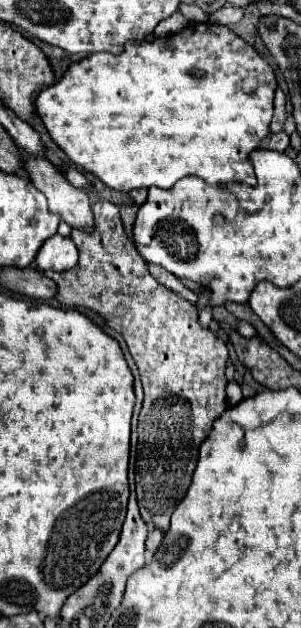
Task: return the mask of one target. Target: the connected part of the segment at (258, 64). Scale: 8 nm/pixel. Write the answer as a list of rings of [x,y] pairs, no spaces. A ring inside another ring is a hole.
[[[191,23],[183,31],[159,39],[145,39],[145,41],[129,41],[125,45],[125,51],[121,55],[109,55],[109,53],[93,53],[85,57],[79,63],[73,63],[69,71],[53,85],[45,87],[37,99],[35,99],[35,111],[45,123],[47,131],[51,133],[53,141],[67,153],[67,157],[81,165],[85,171],[93,173],[99,177],[107,187],[119,189],[119,191],[131,191],[137,187],[165,187],[169,189],[175,181],[187,177],[187,175],[197,175],[205,179],[207,183],[231,183],[231,181],[241,181],[247,185],[255,183],[253,175],[253,165],[249,155],[261,147],[261,141],[269,135],[269,125],[273,117],[273,97],[277,89],[277,77],[271,65],[259,57],[259,53],[247,45],[237,33],[233,33],[227,25],[217,25],[217,23]],[[243,75],[255,75],[259,81],[259,87],[255,93],[247,95],[241,89],[241,79]]]

